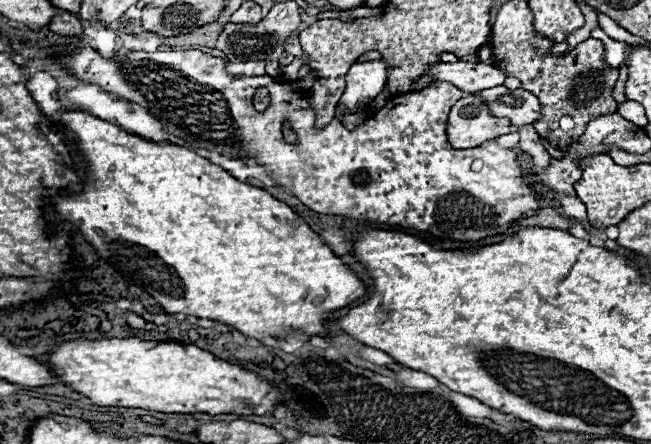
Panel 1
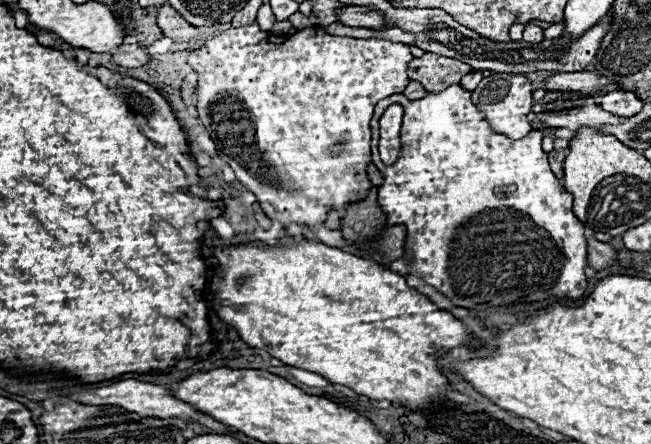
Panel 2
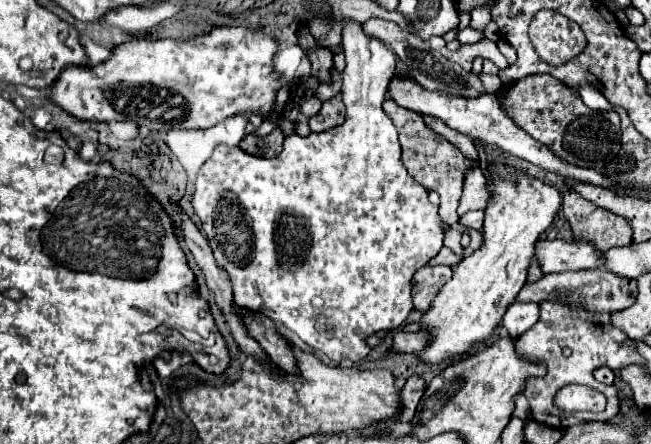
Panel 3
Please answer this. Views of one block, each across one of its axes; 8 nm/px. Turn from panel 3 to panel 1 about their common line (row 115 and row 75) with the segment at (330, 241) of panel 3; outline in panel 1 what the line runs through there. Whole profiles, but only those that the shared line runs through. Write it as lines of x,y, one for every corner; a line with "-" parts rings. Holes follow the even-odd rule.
382,60
356,62
346,74
346,90
336,108
342,120
342,108
350,112
364,110
386,86
386,64

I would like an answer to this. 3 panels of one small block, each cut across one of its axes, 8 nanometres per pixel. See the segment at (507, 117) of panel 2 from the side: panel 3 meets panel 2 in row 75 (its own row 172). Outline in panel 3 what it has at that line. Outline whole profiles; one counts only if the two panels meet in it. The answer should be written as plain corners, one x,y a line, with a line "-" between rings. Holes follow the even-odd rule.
486,144
486,152
490,160
488,188
492,190
492,200
488,202
482,228
484,244
456,266
452,280
442,286
430,308
422,314
422,326
428,332
428,344
420,352
420,362
424,364
460,360
468,356
474,344
492,336
526,282
536,240
562,208
562,192
558,188
524,172
516,172
518,184
514,186
514,170
508,168
504,160
492,156
492,146

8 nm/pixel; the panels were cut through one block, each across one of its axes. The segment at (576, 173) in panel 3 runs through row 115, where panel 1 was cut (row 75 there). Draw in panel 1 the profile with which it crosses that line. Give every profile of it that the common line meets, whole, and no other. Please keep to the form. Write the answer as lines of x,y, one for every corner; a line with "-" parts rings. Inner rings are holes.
436,62
430,64
424,74
432,76
436,82
454,84
468,94
474,94
482,88
494,88
494,84
504,84
506,80
502,70
484,62

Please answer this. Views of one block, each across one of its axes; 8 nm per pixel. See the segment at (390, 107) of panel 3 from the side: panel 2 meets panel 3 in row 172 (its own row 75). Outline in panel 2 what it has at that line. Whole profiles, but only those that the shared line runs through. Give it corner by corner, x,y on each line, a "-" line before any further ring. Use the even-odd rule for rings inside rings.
426,52
422,58
414,58
410,62
408,72
410,72
410,80
418,80
428,92
440,92
440,90
446,90
452,84
460,84
460,78
464,74
472,72
472,68
464,62
450,60
450,58
430,58
430,52

